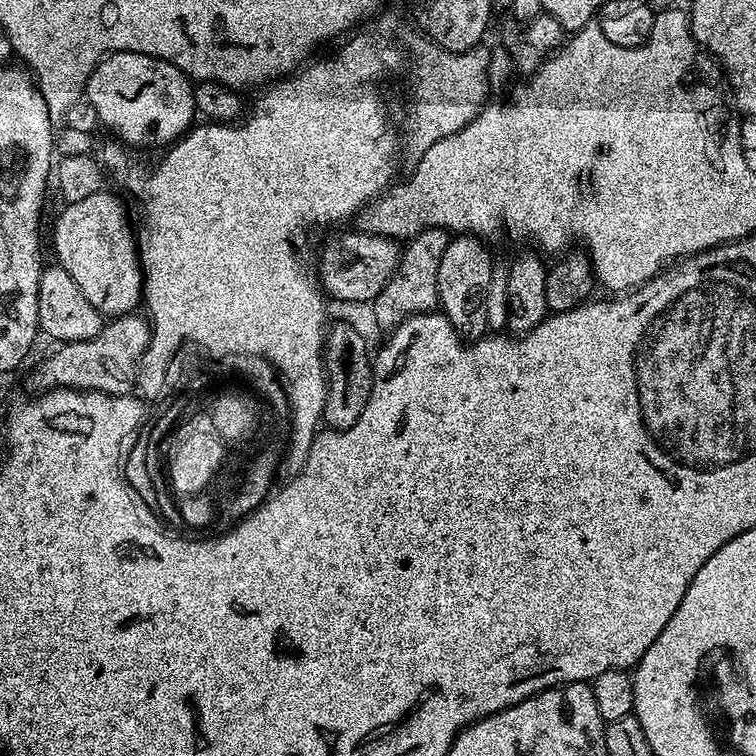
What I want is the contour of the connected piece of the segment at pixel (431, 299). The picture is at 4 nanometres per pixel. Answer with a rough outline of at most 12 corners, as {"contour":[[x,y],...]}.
{"contour":[[427,228],[370,305],[378,327],[437,307],[449,233]]}

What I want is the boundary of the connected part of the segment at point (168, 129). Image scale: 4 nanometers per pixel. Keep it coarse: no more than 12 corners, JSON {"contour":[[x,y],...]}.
{"contour":[[114,52],[88,100],[117,141],[168,146],[197,119],[170,62]]}

